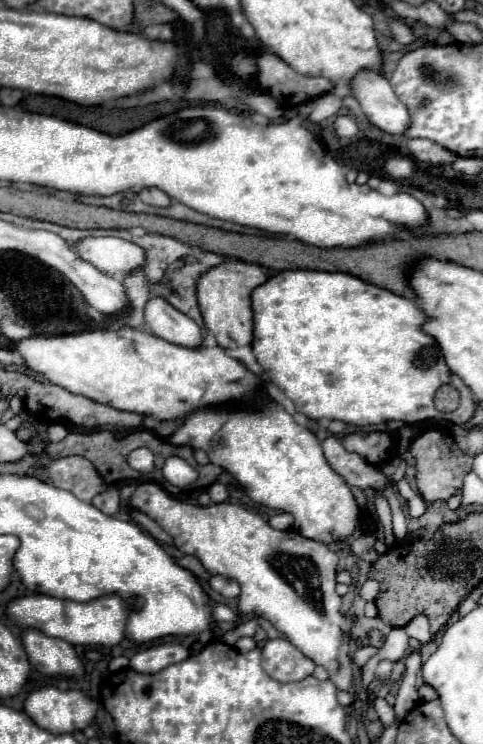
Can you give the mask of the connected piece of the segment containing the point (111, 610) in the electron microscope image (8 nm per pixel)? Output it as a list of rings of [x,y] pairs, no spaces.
[[[33,594],[15,598],[9,602],[5,610],[7,618],[17,624],[21,630],[35,628],[47,636],[57,636],[61,640],[69,640],[69,644],[79,646],[107,646],[113,648],[123,640],[125,620],[127,620],[127,606],[119,596],[103,596],[91,602],[73,602],[73,600],[59,600],[45,594]]]

